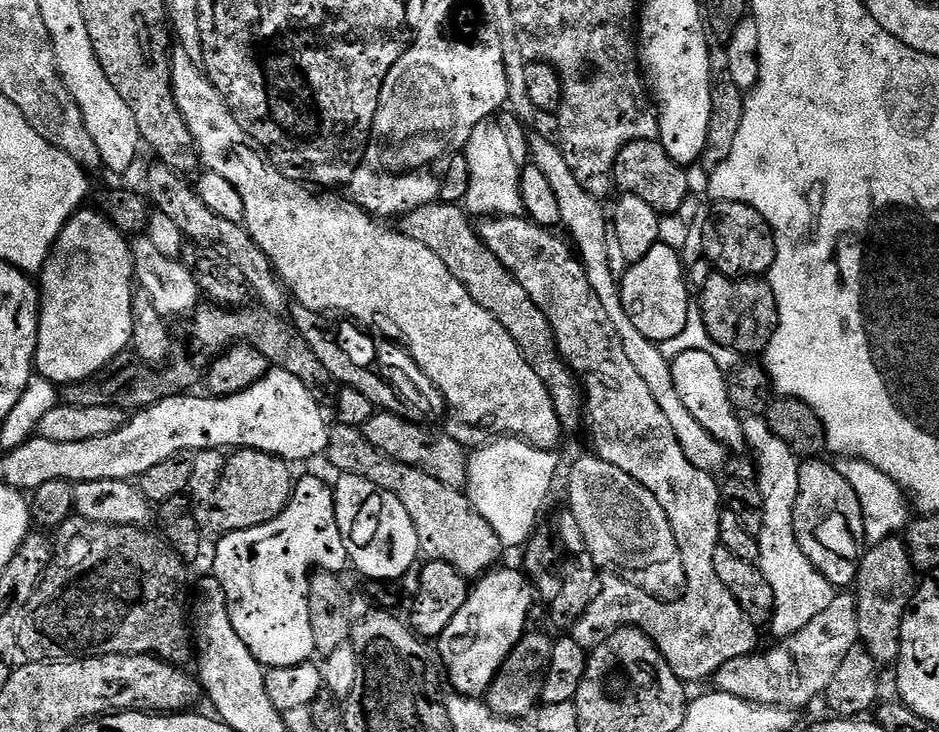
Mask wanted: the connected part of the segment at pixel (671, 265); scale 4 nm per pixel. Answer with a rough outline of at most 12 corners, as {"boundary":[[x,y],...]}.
{"boundary":[[657,242],[620,280],[641,334],[676,340],[688,328],[681,253]]}

